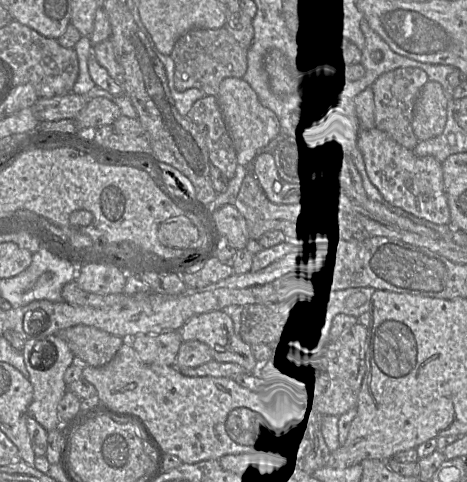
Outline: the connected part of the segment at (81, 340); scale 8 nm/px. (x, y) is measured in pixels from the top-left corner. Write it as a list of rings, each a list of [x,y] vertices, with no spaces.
[[[86,325],[61,330],[57,336],[68,344],[75,357],[92,367],[108,364],[124,342],[121,337]]]

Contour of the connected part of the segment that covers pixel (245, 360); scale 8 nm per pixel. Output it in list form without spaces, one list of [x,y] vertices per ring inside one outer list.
[[[223,310],[193,316],[177,332],[183,342],[196,340],[206,344],[212,350],[213,360],[220,363],[234,363],[242,366],[247,373],[262,375],[264,363],[255,358],[252,346],[245,343],[235,332],[231,317]]]

